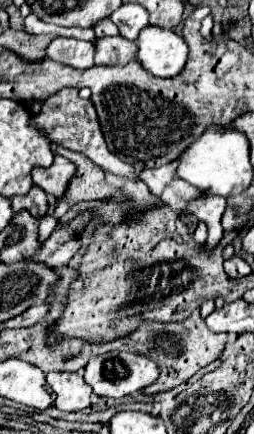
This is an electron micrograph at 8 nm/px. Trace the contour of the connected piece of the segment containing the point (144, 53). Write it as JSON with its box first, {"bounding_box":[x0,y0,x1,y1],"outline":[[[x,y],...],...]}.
{"bounding_box":[138,26,188,78],"outline":[[[148,26],[140,32],[138,44],[138,62],[152,76],[158,78],[176,78],[182,74],[188,46],[174,30],[160,30],[158,26]]]}

